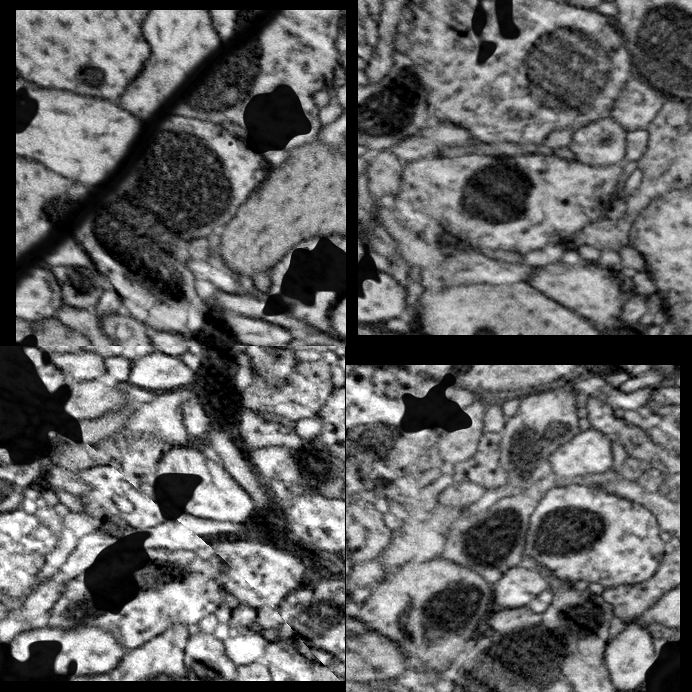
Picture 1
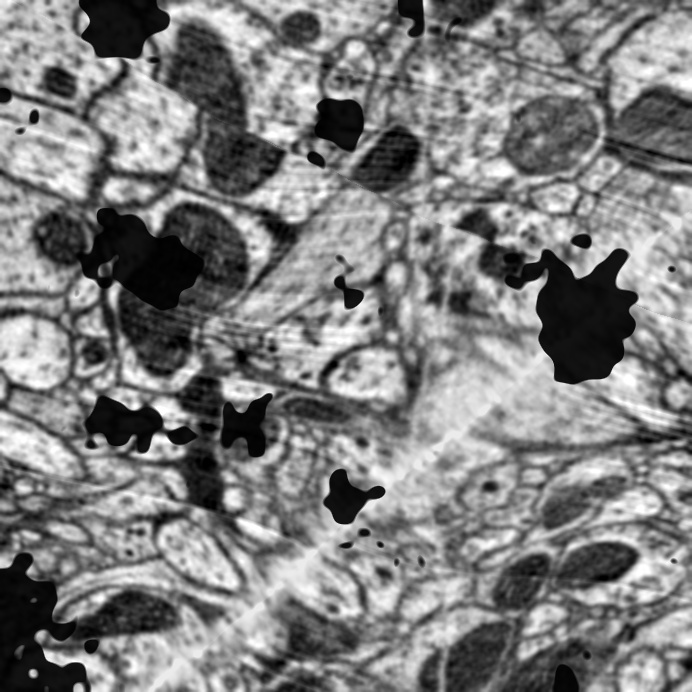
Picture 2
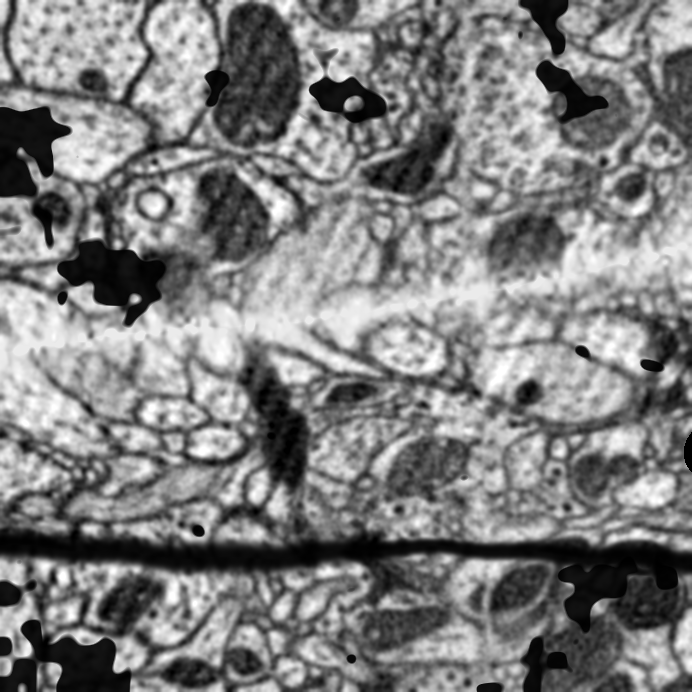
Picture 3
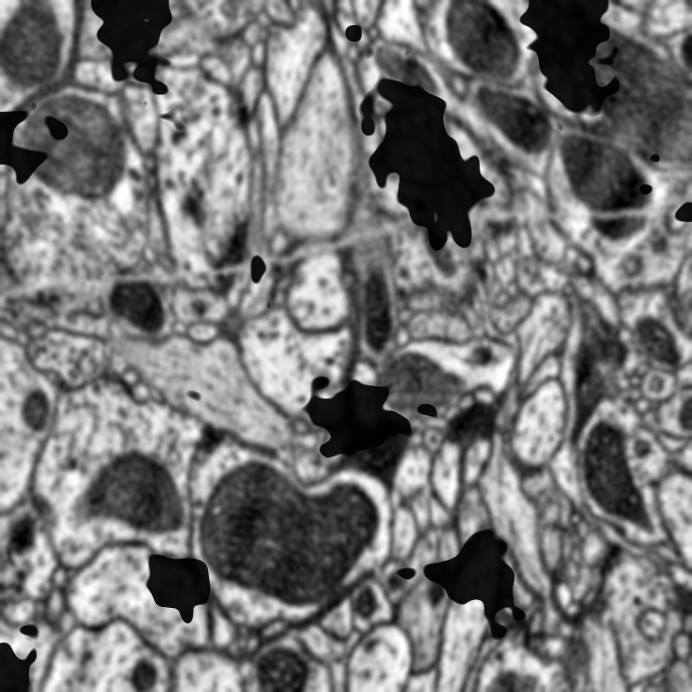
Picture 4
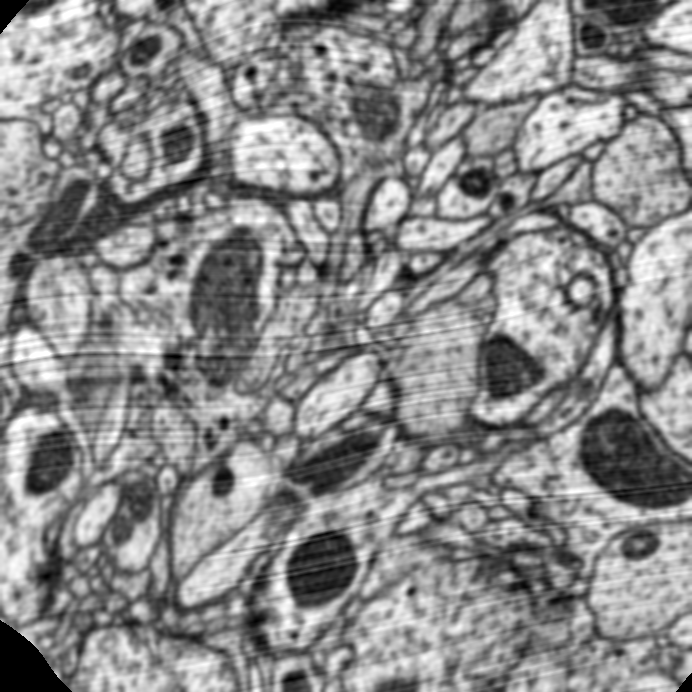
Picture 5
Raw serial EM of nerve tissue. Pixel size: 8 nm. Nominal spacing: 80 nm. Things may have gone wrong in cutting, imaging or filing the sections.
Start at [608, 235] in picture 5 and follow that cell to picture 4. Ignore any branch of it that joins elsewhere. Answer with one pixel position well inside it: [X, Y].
[319, 645]

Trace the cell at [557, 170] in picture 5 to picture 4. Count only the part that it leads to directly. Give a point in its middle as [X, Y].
[339, 620]

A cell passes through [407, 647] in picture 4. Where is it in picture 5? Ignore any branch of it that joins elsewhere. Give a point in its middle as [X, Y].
[564, 122]

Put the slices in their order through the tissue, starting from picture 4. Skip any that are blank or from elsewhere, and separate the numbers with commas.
4, 2, 1, 3, 5

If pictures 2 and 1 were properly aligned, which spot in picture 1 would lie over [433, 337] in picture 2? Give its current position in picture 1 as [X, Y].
[427, 266]

